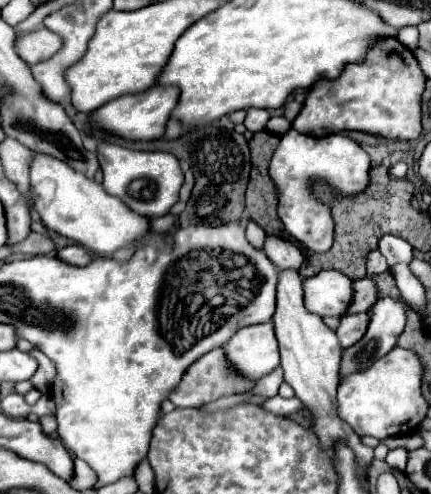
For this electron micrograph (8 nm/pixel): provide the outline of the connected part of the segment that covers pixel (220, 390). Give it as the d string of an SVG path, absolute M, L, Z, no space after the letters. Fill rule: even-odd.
M215 348L185 370L181 382L169 394L169 400L177 408L199 408L221 396L247 392L251 386L247 380L239 380L239 376L231 376L231 372L223 368L223 352Z

